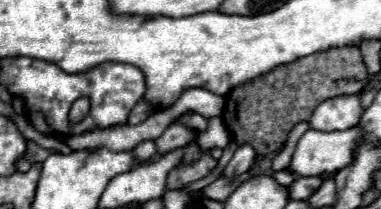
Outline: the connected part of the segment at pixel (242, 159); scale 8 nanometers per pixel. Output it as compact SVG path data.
M250 145L238 147L232 161L224 169L224 177L234 179L234 177L238 177L242 173L248 173L248 169L254 165L254 159L256 159L256 153L254 153L254 149Z

